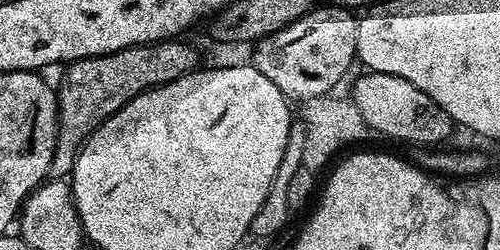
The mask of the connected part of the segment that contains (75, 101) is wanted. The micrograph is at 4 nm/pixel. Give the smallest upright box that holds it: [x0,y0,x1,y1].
[49,40,198,176]

